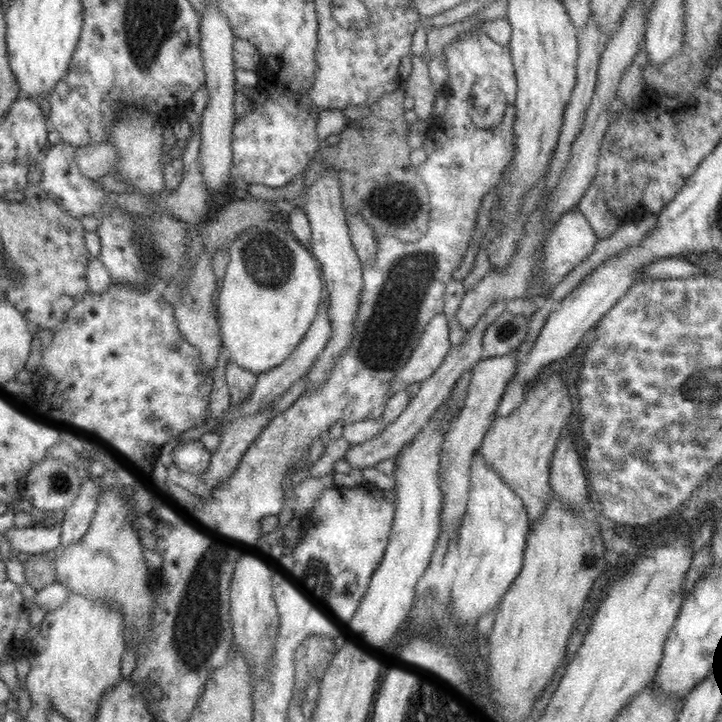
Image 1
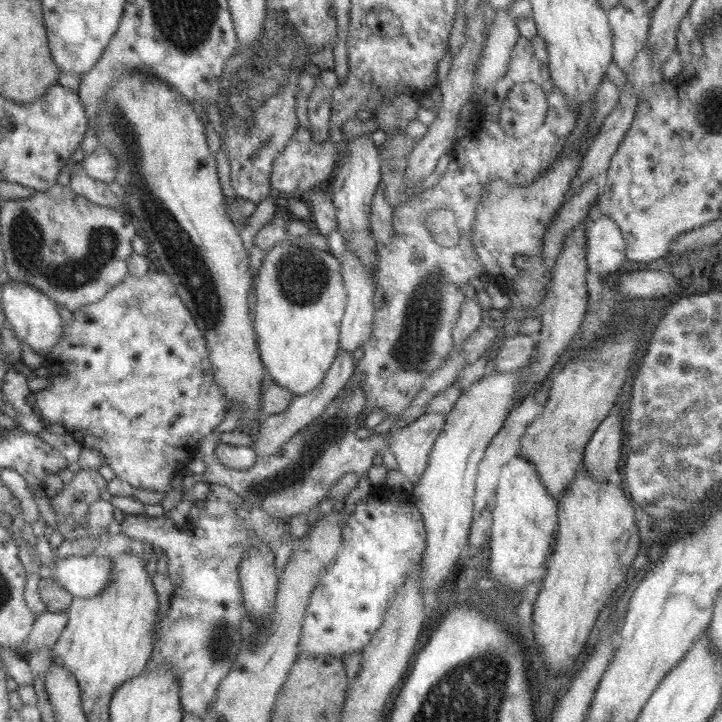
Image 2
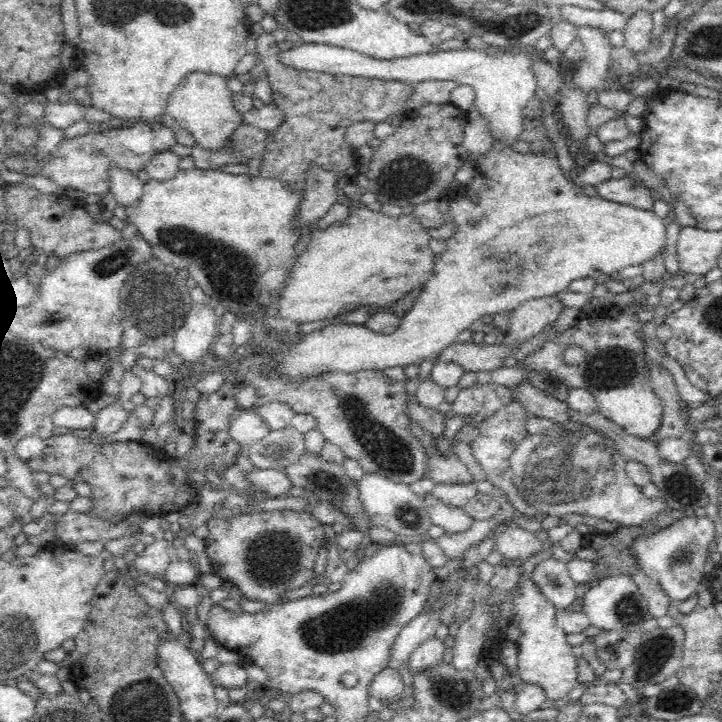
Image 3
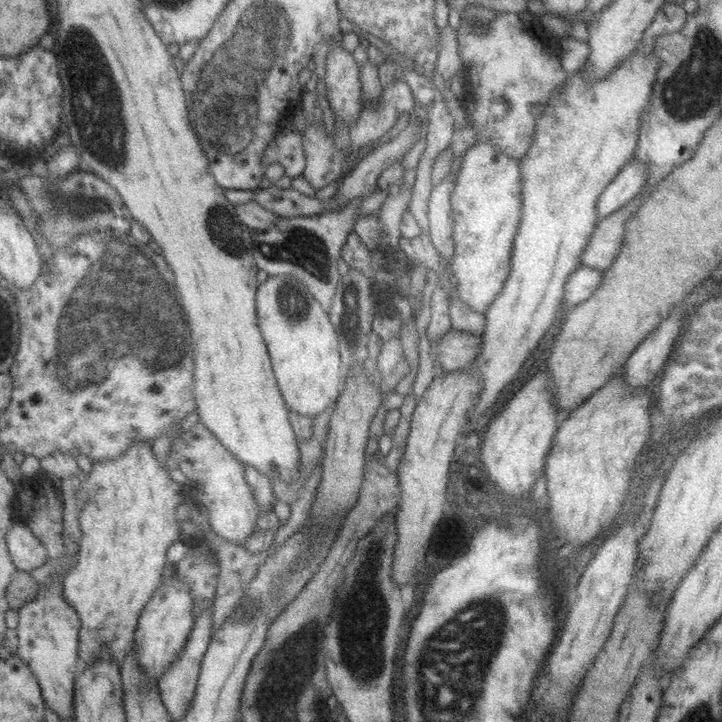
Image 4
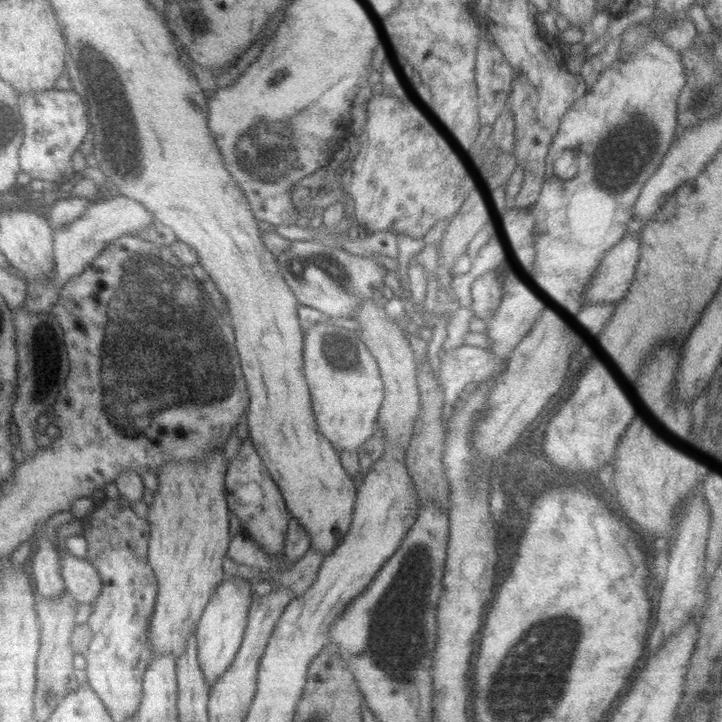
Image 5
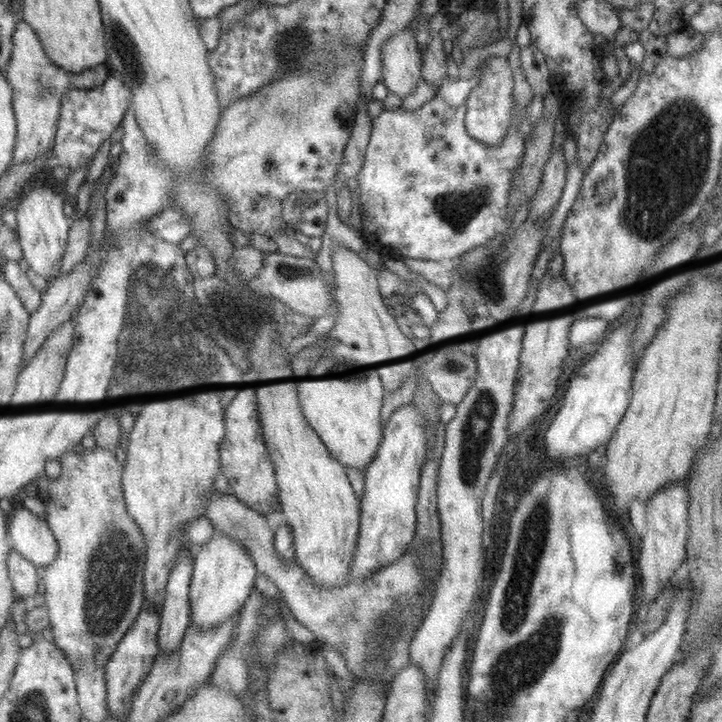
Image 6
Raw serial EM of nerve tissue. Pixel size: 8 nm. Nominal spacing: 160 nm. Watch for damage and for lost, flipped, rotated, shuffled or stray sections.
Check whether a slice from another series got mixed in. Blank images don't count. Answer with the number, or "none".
3

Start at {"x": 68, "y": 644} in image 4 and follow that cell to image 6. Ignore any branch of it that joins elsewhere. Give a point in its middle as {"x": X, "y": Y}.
{"x": 93, "y": 592}

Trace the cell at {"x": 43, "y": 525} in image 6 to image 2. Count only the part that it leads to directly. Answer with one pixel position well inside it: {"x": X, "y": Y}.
{"x": 84, "y": 577}

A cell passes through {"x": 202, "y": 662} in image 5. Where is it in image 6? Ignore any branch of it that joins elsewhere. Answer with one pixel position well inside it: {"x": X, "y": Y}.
{"x": 222, "y": 577}

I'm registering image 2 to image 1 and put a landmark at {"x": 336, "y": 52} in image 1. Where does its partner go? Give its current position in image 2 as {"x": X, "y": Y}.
{"x": 368, "y": 61}

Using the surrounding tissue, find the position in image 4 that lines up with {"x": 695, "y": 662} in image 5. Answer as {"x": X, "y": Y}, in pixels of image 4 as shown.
{"x": 613, "y": 643}

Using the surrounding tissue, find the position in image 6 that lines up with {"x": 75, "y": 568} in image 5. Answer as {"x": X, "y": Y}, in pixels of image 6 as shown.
{"x": 40, "y": 538}

